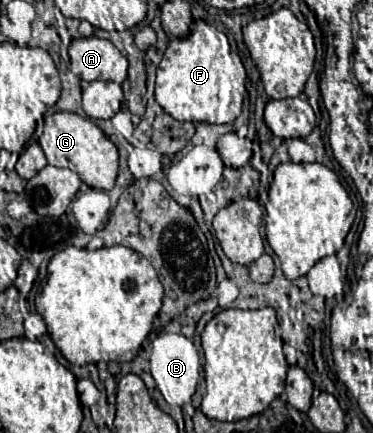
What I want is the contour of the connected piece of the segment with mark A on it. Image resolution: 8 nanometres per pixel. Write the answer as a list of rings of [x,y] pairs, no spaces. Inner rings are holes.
[[[78,38],[70,44],[70,70],[86,82],[112,80],[122,84],[128,74],[128,60],[104,38]]]

